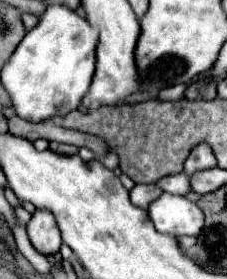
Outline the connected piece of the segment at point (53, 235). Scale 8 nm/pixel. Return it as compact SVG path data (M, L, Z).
M37 209L27 225L27 235L37 251L43 255L55 255L61 247L61 233L55 217L49 211Z

